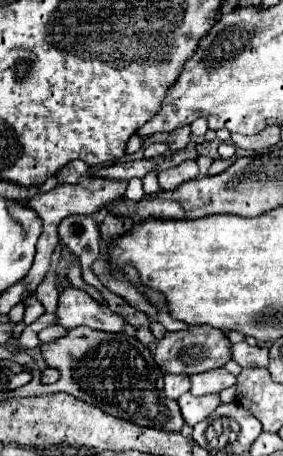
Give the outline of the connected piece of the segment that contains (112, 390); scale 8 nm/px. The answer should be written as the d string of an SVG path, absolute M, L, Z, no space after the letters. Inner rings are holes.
M76 327L68 335L42 345L42 353L44 361L62 373L60 381L54 383L56 391L70 393L88 405L98 405L108 415L140 427L156 427L170 433L184 429L186 421L178 403L164 395L164 371L154 361L154 353L134 335Z

